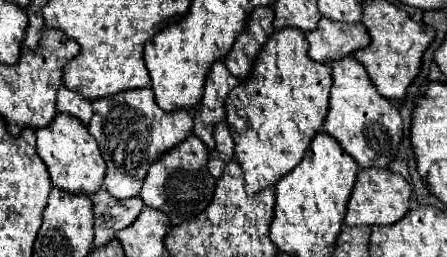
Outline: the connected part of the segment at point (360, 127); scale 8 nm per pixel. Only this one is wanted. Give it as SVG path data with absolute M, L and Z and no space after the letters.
M343 58L331 64L333 88L329 96L329 110L325 116L325 132L331 134L341 148L355 158L359 168L385 168L397 154L397 146L403 136L403 122L397 108L379 96L375 84L371 84L363 64L355 58Z

